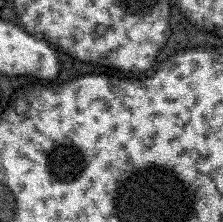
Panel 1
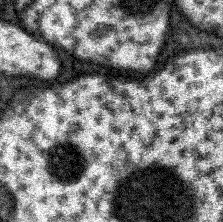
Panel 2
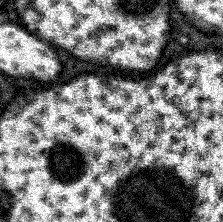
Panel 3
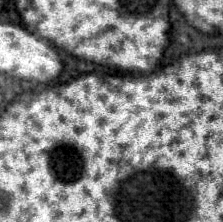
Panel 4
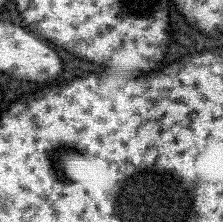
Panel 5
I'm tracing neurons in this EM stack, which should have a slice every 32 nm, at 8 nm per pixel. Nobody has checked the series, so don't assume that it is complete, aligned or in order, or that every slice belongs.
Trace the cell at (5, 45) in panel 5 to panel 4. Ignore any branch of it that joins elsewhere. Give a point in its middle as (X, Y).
(3, 47)

